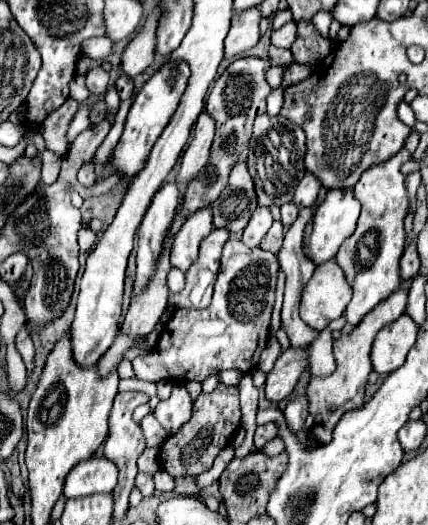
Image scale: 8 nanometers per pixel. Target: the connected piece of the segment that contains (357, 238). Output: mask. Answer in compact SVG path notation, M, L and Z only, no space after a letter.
M403 147L391 159L365 169L361 179L353 187L357 199L363 205L361 217L353 237L349 237L341 245L335 257L335 261L345 271L347 281L351 283L351 289L353 289L353 299L345 309L345 317L353 325L357 325L375 305L387 299L401 285L399 259L405 249L403 221L409 211L409 197L407 197L405 175L401 173L401 165L407 163L409 159L411 159L411 153Z

